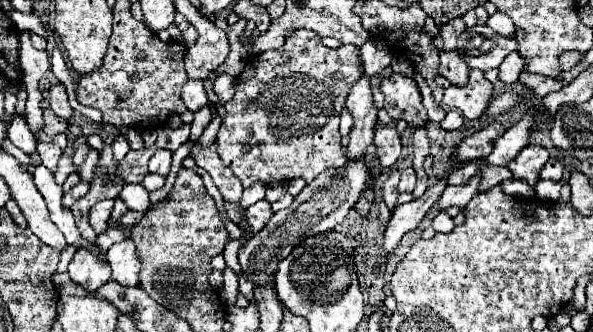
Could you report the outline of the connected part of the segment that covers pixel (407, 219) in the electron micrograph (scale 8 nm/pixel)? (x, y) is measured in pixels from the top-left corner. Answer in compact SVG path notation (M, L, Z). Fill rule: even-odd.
M447 162L447 170L445 170L443 178L435 186L429 186L421 198L411 200L409 204L401 204L401 206L395 208L393 218L391 218L391 222L389 222L387 230L385 230L385 244L383 244L383 248L387 250L387 254L391 254L399 246L403 234L413 230L423 220L423 216L429 212L429 208L433 208L433 204L443 194L445 186L447 186L447 176L453 170L461 168L461 166L463 166L461 162Z

